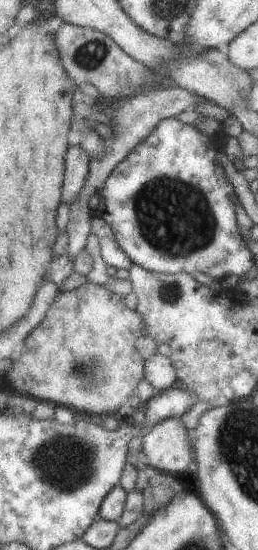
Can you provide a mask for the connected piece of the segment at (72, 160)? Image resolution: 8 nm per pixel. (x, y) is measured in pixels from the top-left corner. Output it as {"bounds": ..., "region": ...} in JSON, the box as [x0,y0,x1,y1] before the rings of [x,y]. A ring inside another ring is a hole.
{"bounds":[62,145,89,205],"region":[[[80,145],[68,147],[65,155],[64,185],[62,185],[62,203],[71,205],[82,191],[89,169],[88,153]]]}

